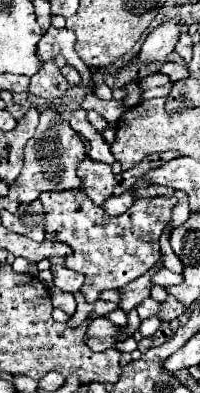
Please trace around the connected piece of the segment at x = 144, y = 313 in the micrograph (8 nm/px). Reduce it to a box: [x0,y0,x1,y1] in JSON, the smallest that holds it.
[136,298,160,320]

